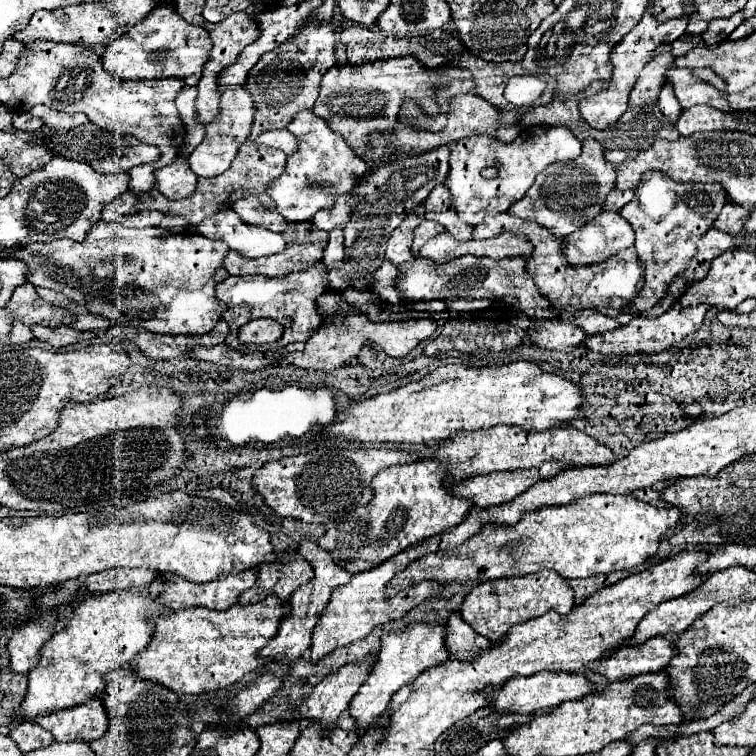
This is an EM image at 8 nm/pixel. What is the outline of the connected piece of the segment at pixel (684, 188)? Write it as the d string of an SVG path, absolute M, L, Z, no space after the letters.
M658 170L646 172L642 176L638 188L634 190L634 198L620 212L636 232L636 252L638 252L638 258L642 260L642 264L646 268L646 272L644 272L646 282L644 282L642 290L638 292L638 296L630 304L626 304L622 308L622 312L642 314L642 312L648 312L652 306L658 304L658 300L664 296L668 284L680 272L684 272L688 268L690 258L696 254L696 240L712 228L712 224L718 218L724 204L726 204L726 190L722 190L722 186L702 184L702 182L674 182L666 174L660 174Z

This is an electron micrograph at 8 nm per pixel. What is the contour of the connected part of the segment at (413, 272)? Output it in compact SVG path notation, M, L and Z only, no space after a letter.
M462 256L446 266L434 266L428 258L412 258L402 264L398 274L398 292L404 302L420 302L420 300L444 300L448 304L448 312L456 318L462 312L486 310L498 304L498 308L512 306L514 310L526 312L530 318L548 320L562 318L562 312L554 310L546 296L536 288L534 280L524 268L522 258L478 258L478 256Z

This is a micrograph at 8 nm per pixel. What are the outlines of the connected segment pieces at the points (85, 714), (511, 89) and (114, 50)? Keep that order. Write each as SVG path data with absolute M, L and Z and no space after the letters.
M92 698L90 702L76 706L74 710L62 710L58 714L42 716L34 722L52 732L58 742L100 740L110 726L110 718L100 698Z
M522 74L514 76L508 82L508 102L514 106L534 106L534 102L540 98L540 94L546 90L546 80Z
M158 4L144 22L130 28L126 38L110 44L102 56L104 68L122 80L152 80L152 78L184 78L188 86L196 86L204 64L212 52L212 42L202 26L188 24L174 6Z

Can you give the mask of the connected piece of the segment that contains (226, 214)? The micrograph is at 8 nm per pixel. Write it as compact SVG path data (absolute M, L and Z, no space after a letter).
M222 210L194 226L198 234L210 240L222 240L228 244L232 252L238 252L244 258L264 258L272 254L280 254L286 248L284 236L274 234L260 226L244 224L234 210Z

